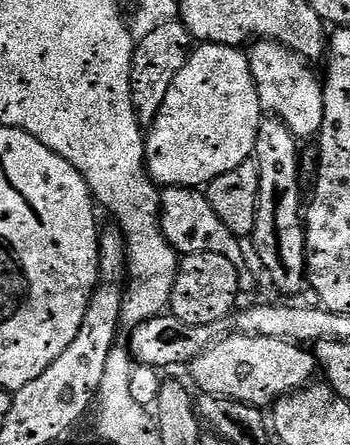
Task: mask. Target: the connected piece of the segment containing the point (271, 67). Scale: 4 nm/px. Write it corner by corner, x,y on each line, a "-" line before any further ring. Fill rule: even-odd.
267,38
257,39
247,49
246,55
258,90
261,109
286,122
297,141
304,142
311,136
312,139
319,137
324,117
324,85
318,72
316,76
312,69
315,67
309,60
293,48

